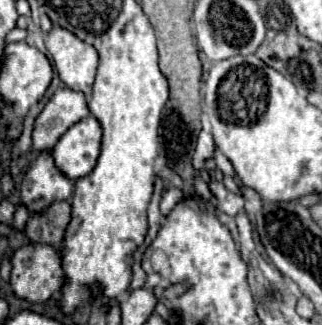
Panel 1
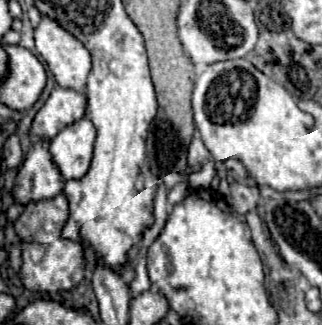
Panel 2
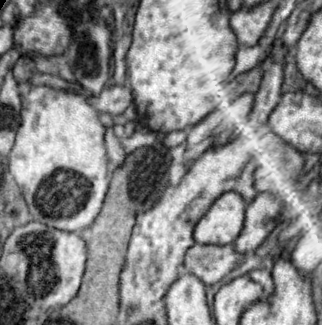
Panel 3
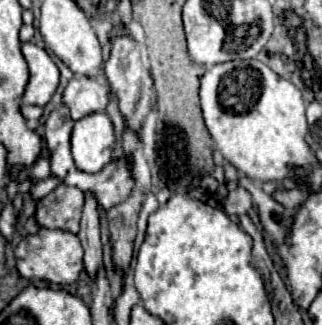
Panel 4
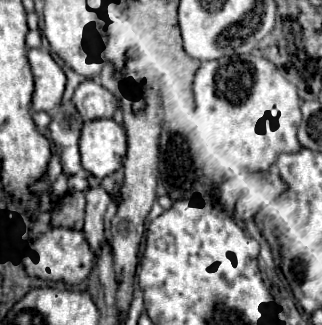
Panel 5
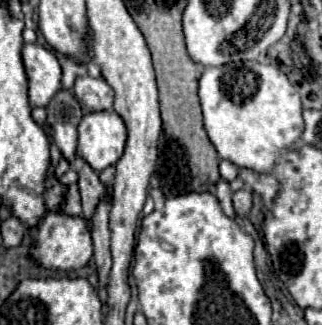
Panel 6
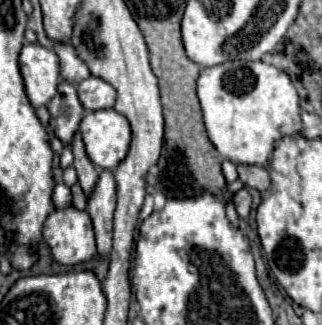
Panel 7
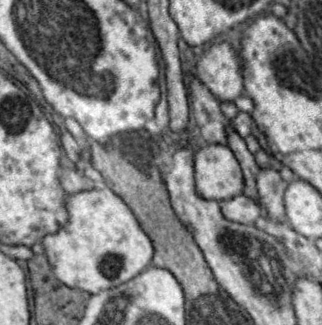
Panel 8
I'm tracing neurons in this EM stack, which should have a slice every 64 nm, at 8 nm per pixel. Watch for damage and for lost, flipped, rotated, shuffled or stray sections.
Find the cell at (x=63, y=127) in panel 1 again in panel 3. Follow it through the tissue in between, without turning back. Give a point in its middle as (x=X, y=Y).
(x=208, y=263)

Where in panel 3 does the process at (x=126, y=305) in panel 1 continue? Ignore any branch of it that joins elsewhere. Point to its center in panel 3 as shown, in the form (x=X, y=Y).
(x=249, y=22)

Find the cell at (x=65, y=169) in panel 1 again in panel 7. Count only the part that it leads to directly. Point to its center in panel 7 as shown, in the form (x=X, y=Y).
(x=107, y=136)

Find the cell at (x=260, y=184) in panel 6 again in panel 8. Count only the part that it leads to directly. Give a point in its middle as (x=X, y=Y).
(x=74, y=183)

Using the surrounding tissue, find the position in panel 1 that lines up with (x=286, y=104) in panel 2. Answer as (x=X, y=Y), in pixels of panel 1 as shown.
(x=296, y=101)

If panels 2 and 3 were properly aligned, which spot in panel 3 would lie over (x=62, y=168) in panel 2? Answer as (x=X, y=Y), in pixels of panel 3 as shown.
(x=245, y=208)

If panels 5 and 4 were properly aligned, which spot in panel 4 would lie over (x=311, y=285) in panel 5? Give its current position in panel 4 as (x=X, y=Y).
(x=305, y=280)

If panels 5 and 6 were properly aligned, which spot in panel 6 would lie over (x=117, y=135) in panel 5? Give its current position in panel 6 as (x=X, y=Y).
(x=112, y=129)

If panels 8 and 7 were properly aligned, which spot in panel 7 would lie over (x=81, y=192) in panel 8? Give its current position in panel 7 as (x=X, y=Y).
(x=246, y=158)

